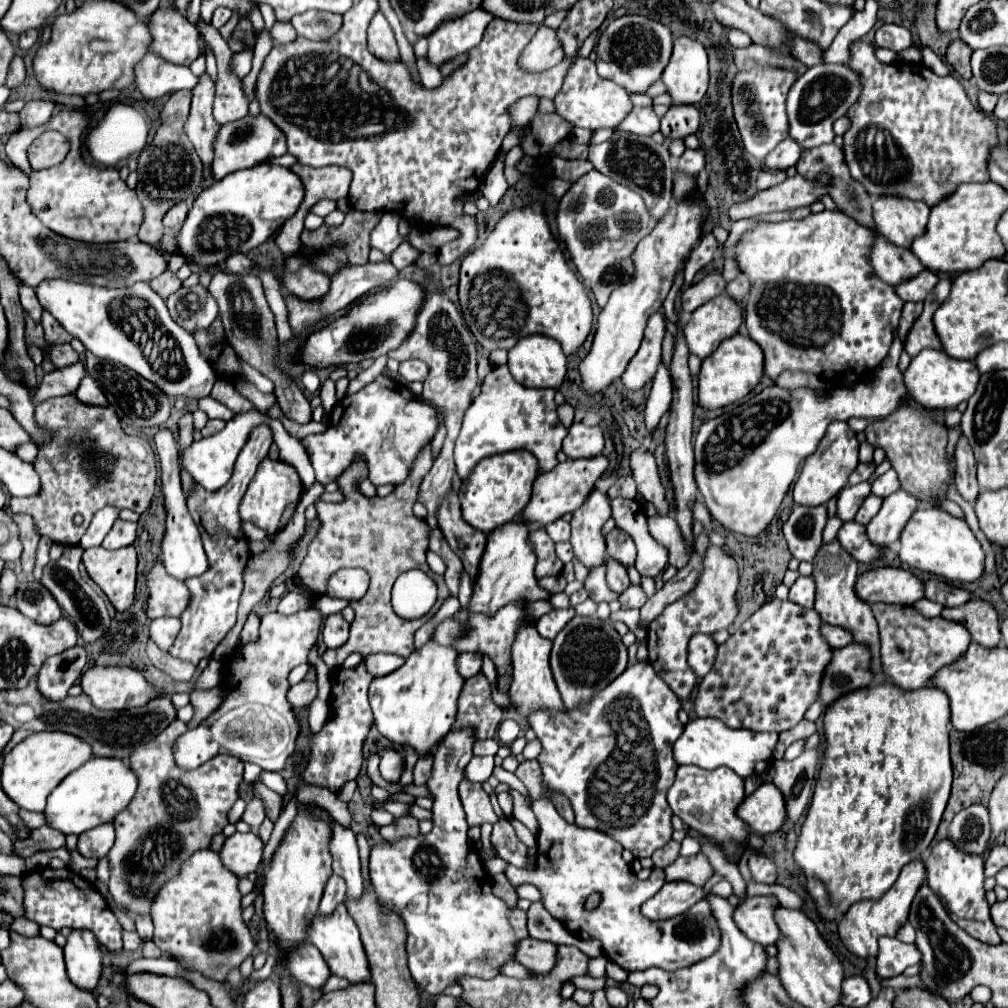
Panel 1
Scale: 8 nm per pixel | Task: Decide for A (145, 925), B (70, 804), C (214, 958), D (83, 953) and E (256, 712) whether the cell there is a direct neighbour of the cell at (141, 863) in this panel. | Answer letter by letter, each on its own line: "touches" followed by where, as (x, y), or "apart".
A: touches (140, 913)
B: touches (135, 792)
C: touches (172, 875)
D: apart
E: touches (196, 727)

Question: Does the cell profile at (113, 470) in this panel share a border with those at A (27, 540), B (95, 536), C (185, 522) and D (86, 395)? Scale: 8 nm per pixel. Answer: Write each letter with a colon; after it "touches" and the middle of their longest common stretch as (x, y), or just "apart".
A: touches (32, 522)
B: touches (95, 513)
C: touches (157, 462)
D: touches (99, 405)

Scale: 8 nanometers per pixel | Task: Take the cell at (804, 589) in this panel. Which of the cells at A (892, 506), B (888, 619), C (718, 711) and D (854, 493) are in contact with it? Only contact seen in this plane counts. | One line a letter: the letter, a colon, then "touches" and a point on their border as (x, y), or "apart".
A: apart
B: apart
C: touches (799, 604)
D: apart

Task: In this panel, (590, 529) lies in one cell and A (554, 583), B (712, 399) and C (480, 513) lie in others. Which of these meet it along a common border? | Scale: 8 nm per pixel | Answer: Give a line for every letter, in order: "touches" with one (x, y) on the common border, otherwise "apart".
A: apart
B: apart
C: apart

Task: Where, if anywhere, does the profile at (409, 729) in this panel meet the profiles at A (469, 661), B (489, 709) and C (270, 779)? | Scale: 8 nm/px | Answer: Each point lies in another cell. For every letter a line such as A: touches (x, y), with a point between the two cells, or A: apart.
A: touches (458, 668)
B: touches (458, 703)
C: apart

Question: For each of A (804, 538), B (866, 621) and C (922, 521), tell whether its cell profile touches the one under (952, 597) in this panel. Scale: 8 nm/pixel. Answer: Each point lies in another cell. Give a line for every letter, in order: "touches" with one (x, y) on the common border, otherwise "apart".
A: apart
B: apart
C: touches (946, 580)

